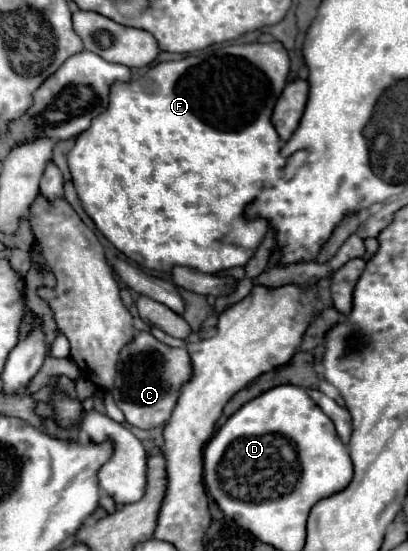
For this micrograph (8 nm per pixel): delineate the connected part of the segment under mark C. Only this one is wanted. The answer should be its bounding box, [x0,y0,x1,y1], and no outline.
[107,331,193,429]

